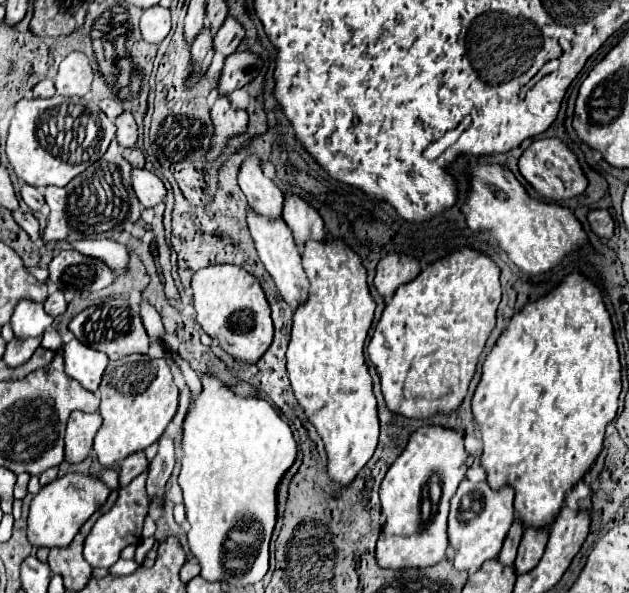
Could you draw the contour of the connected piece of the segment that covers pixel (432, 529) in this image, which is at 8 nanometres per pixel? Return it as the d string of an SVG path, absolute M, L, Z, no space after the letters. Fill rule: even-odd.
M423 426L411 434L401 456L391 464L381 482L381 508L385 514L383 532L377 542L381 568L427 568L443 560L447 540L449 500L467 472L463 438L443 426Z

